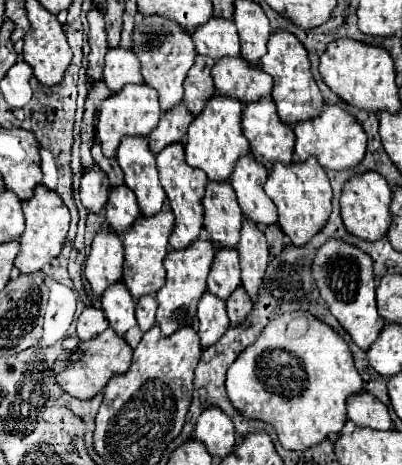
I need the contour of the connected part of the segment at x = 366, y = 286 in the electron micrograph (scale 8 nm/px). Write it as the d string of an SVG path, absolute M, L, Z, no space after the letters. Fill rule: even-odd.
M330 237L314 255L312 279L330 313L352 335L354 343L366 351L384 327L384 319L380 317L376 307L376 285L370 255L354 245L348 245L344 239Z

